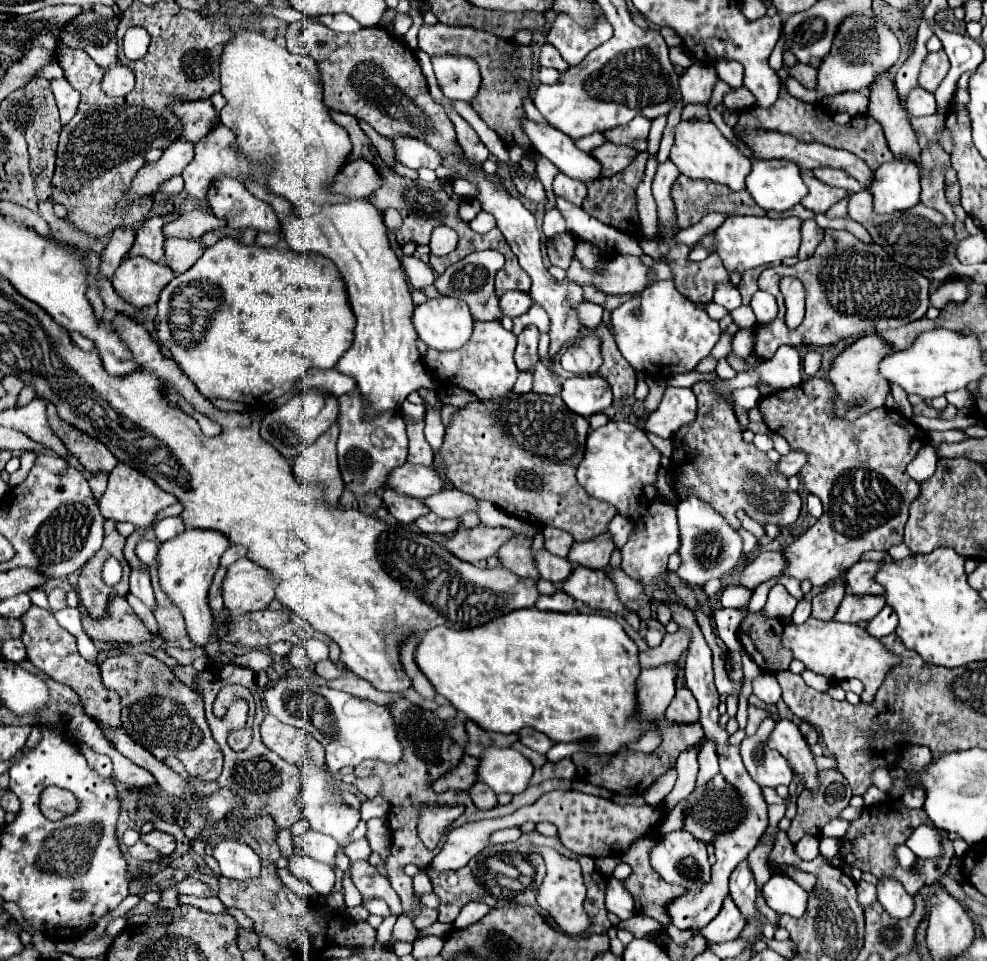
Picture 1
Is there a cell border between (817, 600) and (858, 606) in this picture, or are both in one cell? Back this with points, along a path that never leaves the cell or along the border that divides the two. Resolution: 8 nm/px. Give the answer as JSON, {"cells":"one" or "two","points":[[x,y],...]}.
{"cells":"two","points":[[833,620],[834,615],[836,614],[836,611],[838,610],[838,607],[840,606],[842,599],[844,599],[846,593]]}

